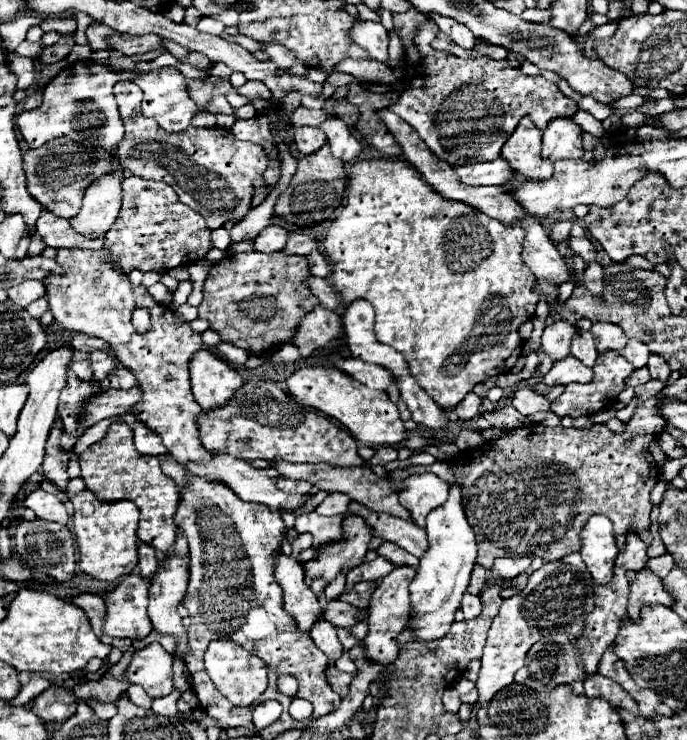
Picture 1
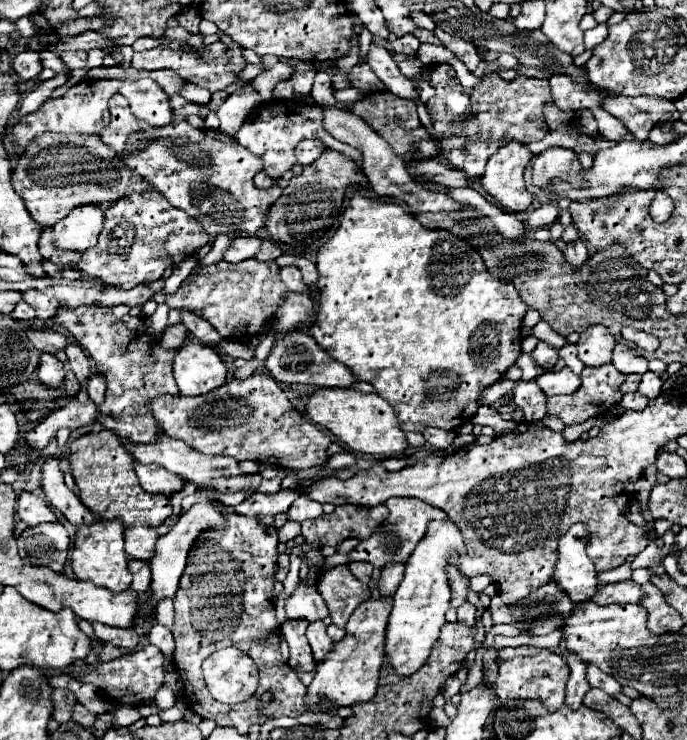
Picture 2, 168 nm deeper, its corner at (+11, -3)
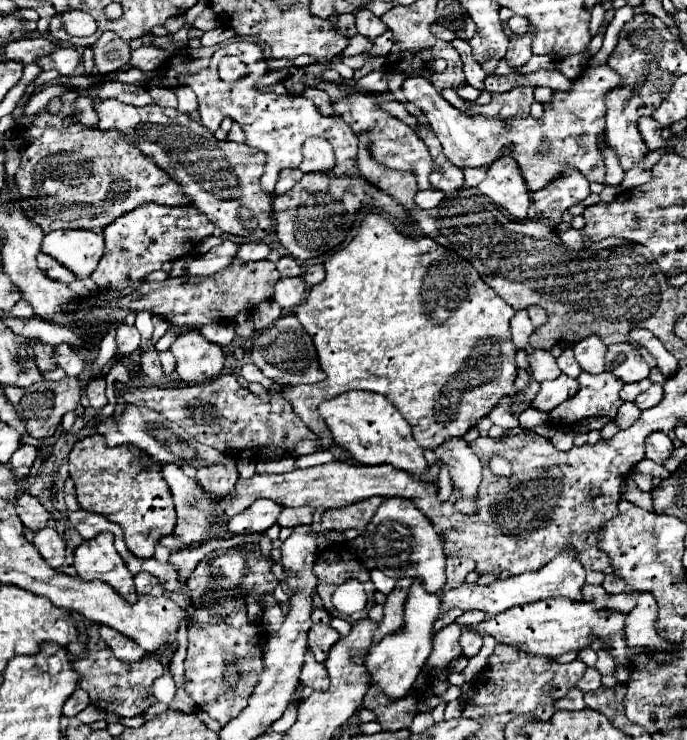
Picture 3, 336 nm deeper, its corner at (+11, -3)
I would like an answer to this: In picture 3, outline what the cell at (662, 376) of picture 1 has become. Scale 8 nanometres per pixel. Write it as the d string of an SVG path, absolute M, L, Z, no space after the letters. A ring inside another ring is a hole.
M652 384L646 392L642 392L634 402L640 410L646 410L646 408L652 408L656 406L658 402L662 400L662 386L660 384Z

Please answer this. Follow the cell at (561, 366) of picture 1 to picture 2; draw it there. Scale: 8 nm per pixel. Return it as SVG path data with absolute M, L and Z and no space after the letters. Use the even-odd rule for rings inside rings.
M562 368L558 372L544 372L536 378L536 384L542 388L546 396L556 396L556 394L572 394L580 388L580 378L572 374L572 370Z

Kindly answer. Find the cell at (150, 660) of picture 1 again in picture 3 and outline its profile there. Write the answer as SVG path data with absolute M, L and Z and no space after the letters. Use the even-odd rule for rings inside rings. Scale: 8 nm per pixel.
M112 656L108 660L92 660L92 658L76 660L74 670L80 674L78 686L88 692L94 706L130 718L136 714L144 714L144 710L156 702L156 698L152 696L152 682L158 676L162 676L164 666L162 662L158 662L156 656L144 656L140 662L130 664Z

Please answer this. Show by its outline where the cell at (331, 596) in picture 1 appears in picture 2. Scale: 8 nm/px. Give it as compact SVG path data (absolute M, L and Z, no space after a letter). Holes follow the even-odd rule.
M390 498L386 502L388 508L388 518L376 528L372 538L362 540L352 552L350 560L364 560L370 562L374 568L384 568L388 564L406 564L410 554L414 552L416 544L426 536L428 522L432 520L448 520L448 516L438 510L428 506L426 502L420 502L418 498Z

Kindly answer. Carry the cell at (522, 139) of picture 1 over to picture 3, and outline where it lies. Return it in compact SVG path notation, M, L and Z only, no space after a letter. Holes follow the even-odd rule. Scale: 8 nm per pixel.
M500 156L488 168L488 176L478 184L478 190L492 198L494 204L506 208L516 220L524 220L530 208L530 192L516 166L514 158Z

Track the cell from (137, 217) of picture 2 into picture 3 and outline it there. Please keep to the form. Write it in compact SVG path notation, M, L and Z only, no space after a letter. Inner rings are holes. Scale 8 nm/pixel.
M146 202L104 228L106 252L90 278L100 288L132 288L136 282L142 282L146 274L160 270L164 262L186 256L200 240L212 236L212 232L214 224L192 206L160 206Z

